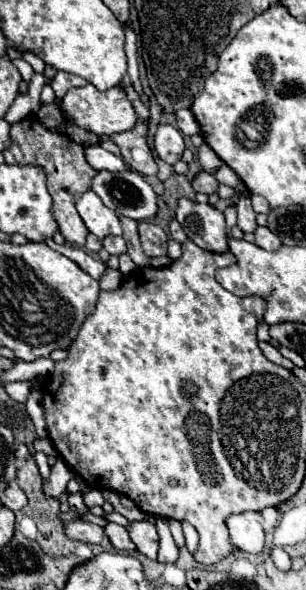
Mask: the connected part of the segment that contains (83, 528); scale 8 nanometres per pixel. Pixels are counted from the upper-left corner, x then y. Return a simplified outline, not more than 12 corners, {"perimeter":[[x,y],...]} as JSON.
{"perimeter":[[82,520],[66,524],[64,532],[72,540],[100,544],[110,550],[102,526]]}

